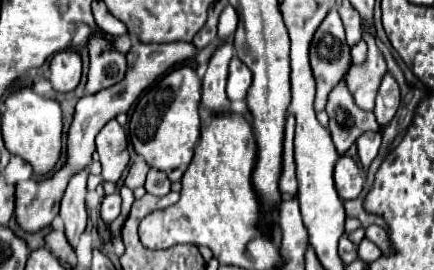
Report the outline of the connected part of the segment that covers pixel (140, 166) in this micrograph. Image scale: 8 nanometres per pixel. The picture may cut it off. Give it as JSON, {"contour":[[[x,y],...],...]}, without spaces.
{"contour":[[[138,158],[138,160],[130,166],[130,172],[128,172],[128,176],[126,176],[126,186],[132,188],[132,190],[138,188],[138,186],[144,186],[148,170],[150,170],[150,166],[148,166],[142,158]]]}

